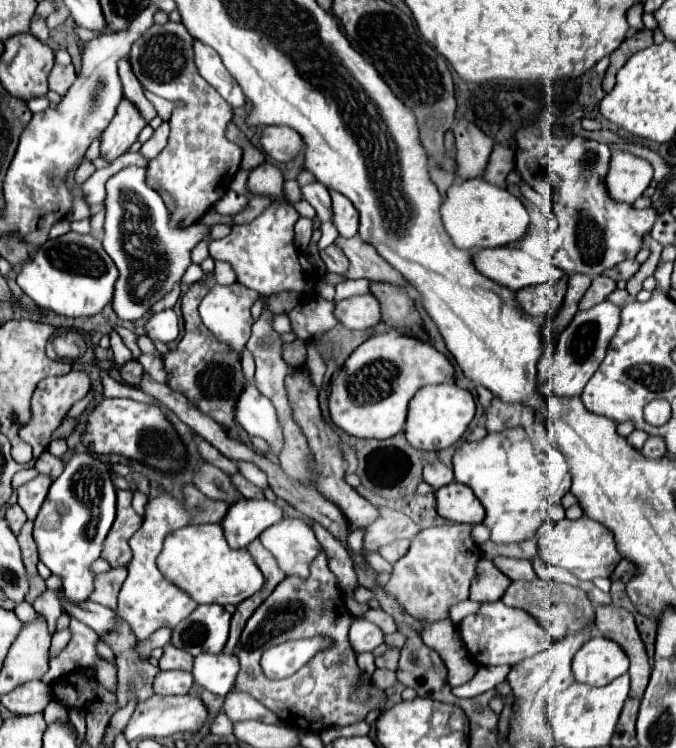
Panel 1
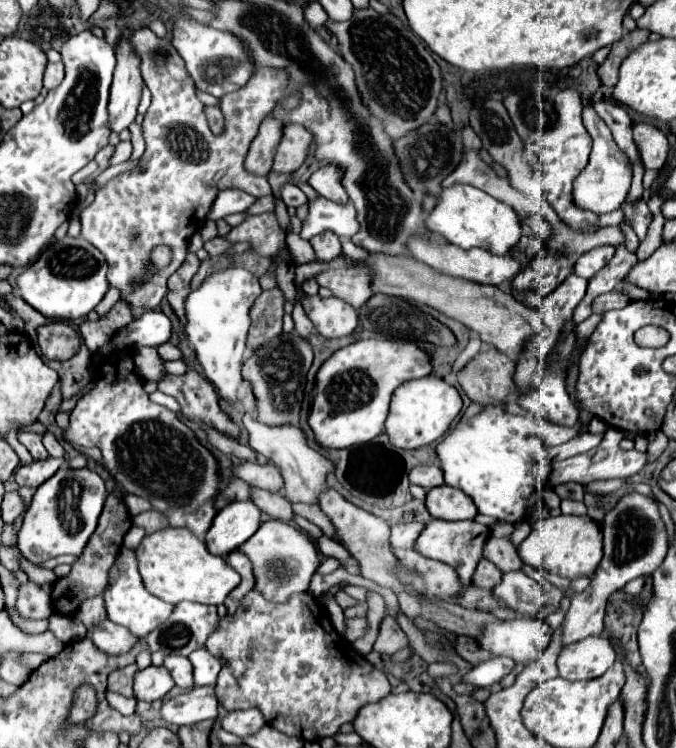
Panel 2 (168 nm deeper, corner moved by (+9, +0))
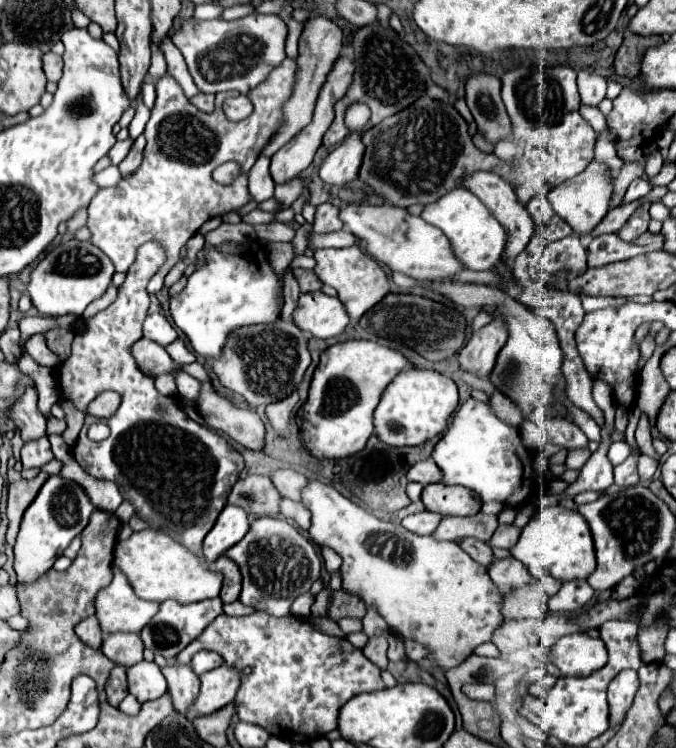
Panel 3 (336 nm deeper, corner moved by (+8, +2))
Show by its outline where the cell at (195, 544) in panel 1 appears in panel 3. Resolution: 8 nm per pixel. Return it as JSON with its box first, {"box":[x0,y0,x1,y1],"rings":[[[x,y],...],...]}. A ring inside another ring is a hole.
{"box":[113,529,223,603],"rings":[[[143,529],[139,533],[133,533],[127,541],[119,541],[115,545],[113,563],[123,569],[135,593],[147,601],[163,603],[167,599],[175,599],[183,603],[195,603],[203,599],[213,599],[219,597],[223,583],[223,575],[211,571],[205,565],[203,555],[185,549],[167,533],[157,529]]]}

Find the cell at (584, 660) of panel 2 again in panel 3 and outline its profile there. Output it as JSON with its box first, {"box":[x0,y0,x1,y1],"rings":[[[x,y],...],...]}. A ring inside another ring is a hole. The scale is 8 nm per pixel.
{"box":[549,633,609,677],"rings":[[[583,633],[561,637],[549,649],[549,655],[563,677],[589,677],[609,659],[607,647],[601,637],[589,637]]]}

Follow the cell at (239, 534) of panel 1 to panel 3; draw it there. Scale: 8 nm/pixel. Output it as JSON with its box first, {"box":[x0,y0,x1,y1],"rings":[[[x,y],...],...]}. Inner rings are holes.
{"box":[203,505,251,563],"rings":[[[227,505],[221,511],[215,527],[207,533],[203,541],[205,559],[211,563],[217,557],[221,557],[229,547],[233,547],[247,535],[249,527],[251,527],[251,517],[245,513],[245,509],[237,505]]]}

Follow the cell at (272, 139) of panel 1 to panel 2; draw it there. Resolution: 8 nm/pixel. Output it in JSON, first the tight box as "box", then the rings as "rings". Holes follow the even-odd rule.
{"box":[272,123,314,173],"rings":[[[296,123],[286,125],[282,141],[274,155],[272,171],[292,173],[292,171],[300,169],[300,165],[308,157],[308,149],[312,143],[314,143],[314,135],[310,135],[310,131],[306,131],[306,127],[296,125]]]}

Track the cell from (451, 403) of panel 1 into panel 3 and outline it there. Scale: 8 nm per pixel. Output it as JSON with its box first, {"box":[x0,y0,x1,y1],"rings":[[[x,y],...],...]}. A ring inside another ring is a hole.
{"box":[375,367,459,447],"rings":[[[417,367],[405,369],[395,377],[393,385],[385,389],[375,409],[375,433],[391,447],[421,445],[447,429],[451,413],[459,405],[459,391],[451,377],[437,371],[423,371]]]}

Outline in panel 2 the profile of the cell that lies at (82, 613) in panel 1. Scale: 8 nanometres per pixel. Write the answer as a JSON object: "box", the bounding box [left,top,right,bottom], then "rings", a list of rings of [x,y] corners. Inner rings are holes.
{"box":[88,619,140,655],"rings":[[[108,619],[102,621],[98,627],[94,627],[88,635],[94,641],[94,645],[108,655],[122,655],[122,653],[130,651],[140,641],[126,627],[114,625]]]}

